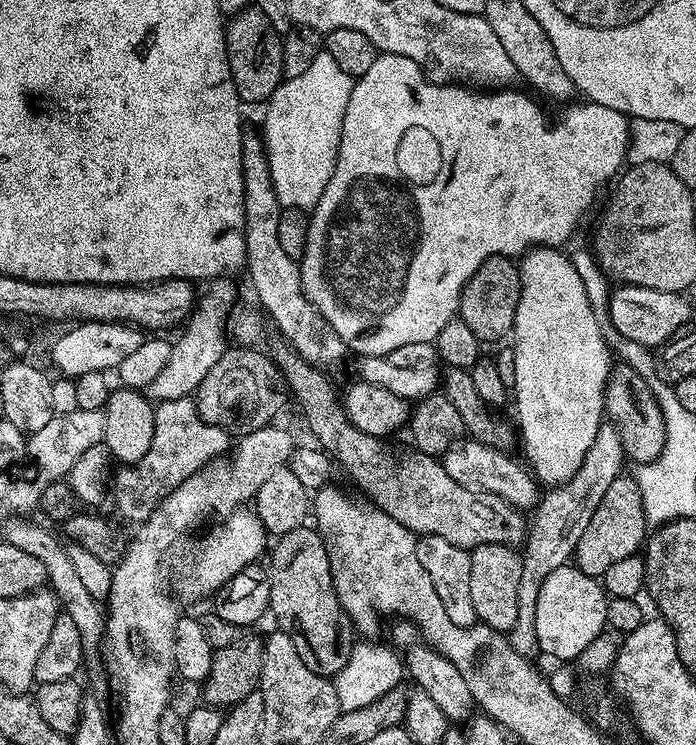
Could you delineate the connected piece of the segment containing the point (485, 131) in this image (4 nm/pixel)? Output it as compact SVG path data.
M380 54L377 55L374 66L370 66L370 70L366 70L366 74L362 74L353 83L352 93L350 94L350 102L346 106L346 114L342 122L342 134L340 135L340 145L338 146L338 158L334 166L334 174L330 174L330 182L326 182L326 190L322 190L322 198L318 198L316 207L311 209L308 217L308 233L306 234L306 246L302 258L298 261L300 266L300 277L302 278L302 290L306 294L306 298L315 308L322 314L322 318L326 318L326 322L330 322L330 326L334 326L334 334L338 334L338 338L342 338L342 342L347 346L349 353L361 356L386 356L391 352L398 350L398 346L410 346L410 342L426 342L433 343L438 334L438 330L442 330L442 326L446 326L446 322L457 319L459 310L460 295L471 276L478 270L480 266L492 255L504 255L511 258L523 257L524 253L530 248L560 248L571 238L576 232L576 227L580 224L580 219L588 212L588 207L596 200L596 195L600 192L600 187L611 181L625 167L628 158L628 122L629 117L618 110L610 110L610 106L602 106L591 102L572 102L567 105L568 108L556 121L551 124L548 121L546 113L540 109L541 101L539 99L531 100L527 96L529 93L512 92L516 90L472 90L476 92L467 92L466 89L460 88L456 82L433 82L426 75L423 68L419 64L414 63L410 58L402 58L398 54Z

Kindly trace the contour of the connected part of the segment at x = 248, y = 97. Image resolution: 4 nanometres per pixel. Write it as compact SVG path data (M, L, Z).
M249 6L227 21L226 50L230 62L230 74L234 78L234 86L238 90L241 101L245 105L266 102L274 94L274 90L285 79L282 70L282 36L276 32L270 19L258 7Z

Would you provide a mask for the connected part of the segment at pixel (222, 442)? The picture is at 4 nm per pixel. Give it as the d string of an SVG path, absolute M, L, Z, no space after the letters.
M191 395L159 401L155 409L154 438L150 441L150 450L146 450L146 455L137 464L117 467L110 485L110 496L116 499L117 510L135 522L148 520L156 507L171 492L178 490L186 478L201 472L212 461L221 459L230 448L229 433L203 420Z

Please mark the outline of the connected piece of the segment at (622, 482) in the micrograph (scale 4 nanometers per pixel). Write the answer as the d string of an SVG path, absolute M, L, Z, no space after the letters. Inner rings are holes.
M621 474L606 486L606 494L602 502L598 502L598 510L594 510L594 518L578 538L578 546L574 553L574 564L582 570L582 574L602 578L614 562L622 558L635 556L641 551L650 525L644 517L642 494L638 490L635 479L631 475Z

